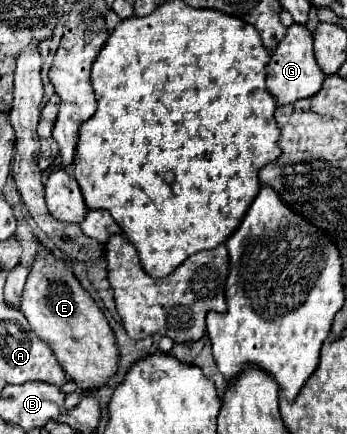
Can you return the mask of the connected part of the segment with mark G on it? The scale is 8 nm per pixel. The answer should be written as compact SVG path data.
M293 24L287 30L287 36L281 40L281 44L275 48L271 62L267 66L267 90L275 96L279 104L291 104L301 98L315 96L323 86L325 74L321 72L315 56L313 56L313 36L311 32L301 26Z

